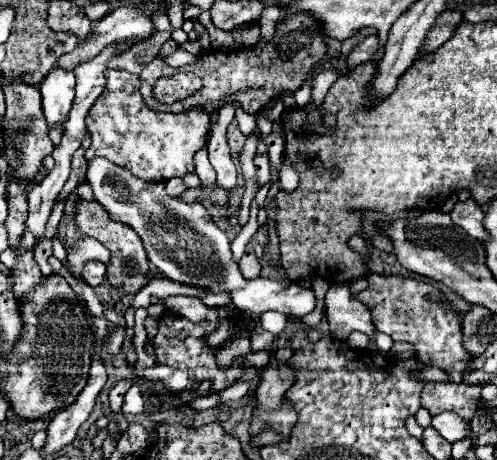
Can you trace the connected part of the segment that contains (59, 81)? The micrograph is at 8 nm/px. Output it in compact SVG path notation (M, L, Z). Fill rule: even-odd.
M53 67L39 83L43 113L47 123L63 123L75 97L75 75L61 67Z

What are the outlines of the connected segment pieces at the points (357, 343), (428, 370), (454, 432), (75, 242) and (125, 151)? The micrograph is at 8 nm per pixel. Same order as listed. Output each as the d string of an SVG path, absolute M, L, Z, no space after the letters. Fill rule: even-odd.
M353 331L353 333L349 335L347 343L349 343L349 347L353 347L353 349L367 349L369 337L363 335L363 333L359 333L359 331Z
M429 365L423 367L421 377L427 379L427 381L449 381L449 375L447 375L445 371L441 371L441 369L437 369L437 367L429 367Z
M443 411L441 415L433 417L433 423L431 423L431 425L433 425L449 443L455 443L455 441L471 435L467 423L465 423L463 419L459 419L453 411Z
M77 193L69 195L69 199L65 201L63 219L59 221L57 231L65 237L67 269L69 269L69 273L79 283L85 283L83 277L81 277L81 271L83 271L85 263L91 261L91 259L97 259L97 261L109 265L111 251L107 247L103 247L101 243L97 243L97 239L91 239L91 237L79 233L79 227L75 223L75 217L77 217L77 211L79 211L79 201L81 201L81 197Z
M107 69L105 77L107 85L85 119L93 139L85 157L105 157L143 181L167 181L193 171L193 155L207 143L209 135L209 115L205 109L195 107L183 113L159 113L143 103L137 75L123 69Z

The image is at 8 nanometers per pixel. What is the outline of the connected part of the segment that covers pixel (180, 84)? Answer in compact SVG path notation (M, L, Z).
M175 73L171 77L157 79L153 95L159 103L173 103L185 99L201 89L201 79L193 73Z

